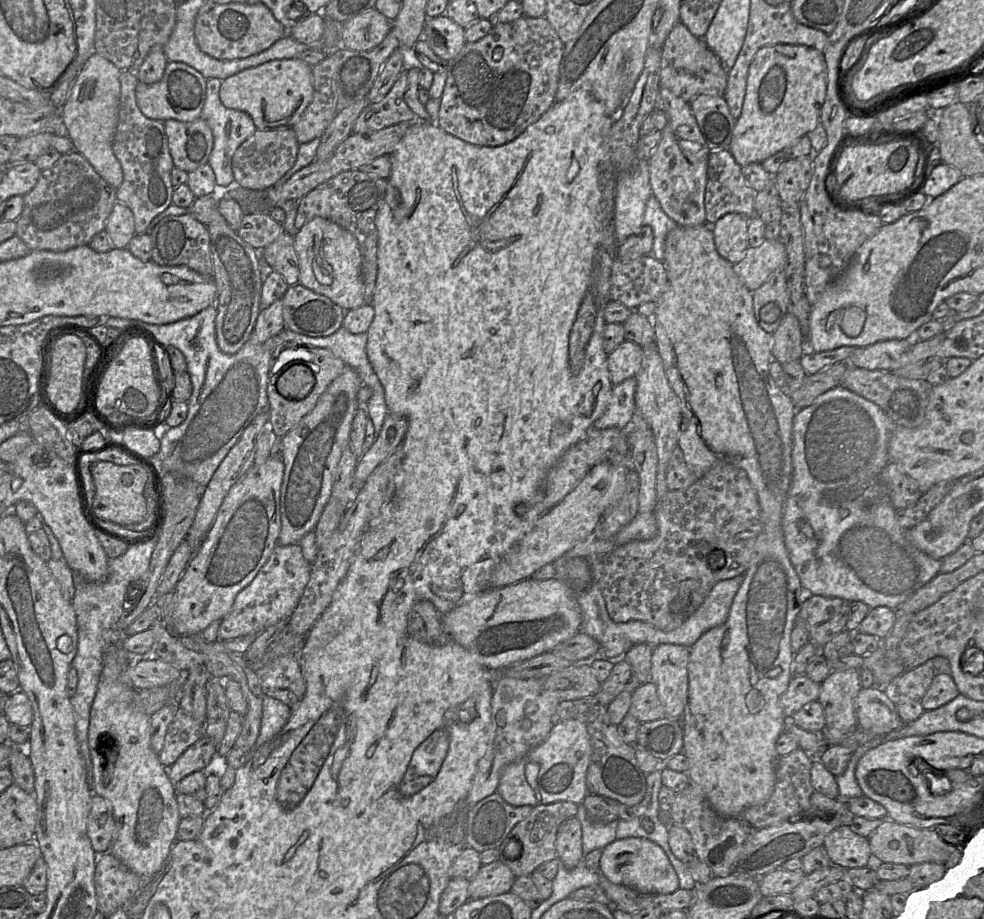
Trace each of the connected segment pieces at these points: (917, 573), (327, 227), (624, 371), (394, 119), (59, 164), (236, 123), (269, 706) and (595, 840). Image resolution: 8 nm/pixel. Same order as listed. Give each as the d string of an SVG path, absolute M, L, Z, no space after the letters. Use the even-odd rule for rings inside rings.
M842 386L827 390L810 405L797 409L792 427L793 472L783 505L782 526L791 563L806 593L860 601L870 608L883 606L896 610L940 573L941 560L930 557L912 544L907 530L899 525L897 510L890 502L864 505L854 500L831 499L834 490L864 488L877 480L890 461L888 442L895 426L877 404ZM801 519L806 519L812 527L813 538L801 533Z
M314 217L293 239L299 262L299 284L328 297L345 311L365 303L361 253L353 234L326 218Z
M625 339L608 354L608 370L613 385L636 377L641 369L643 352L644 349L640 345Z
M402 71L388 93L378 102L369 103L353 125L353 133L370 134L399 123L418 121L404 100L407 73Z
M78 152L62 154L48 170L40 173L34 188L23 196L24 207L16 220L16 236L30 249L64 252L78 246L88 245L92 238L105 229L106 221L117 202L116 190L93 169L90 163Z
M208 78L206 81L206 98L201 117L207 122L213 135L213 147L208 164L211 166L218 188L231 189L237 182L232 170L232 159L237 148L255 131L252 118L245 112L225 107L219 99L221 79Z
M264 696L260 731L255 745L250 749L251 753L278 734L290 716L291 707L275 698Z
M578 805L578 812L575 816L581 823L583 856L595 849L603 849L616 840L618 820L606 824L593 824L589 821L587 811Z

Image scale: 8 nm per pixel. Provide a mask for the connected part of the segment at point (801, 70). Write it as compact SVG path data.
M790 44L760 48L749 67L742 112L728 147L735 161L741 167L762 163L813 131L820 123L826 91L827 65L821 51Z

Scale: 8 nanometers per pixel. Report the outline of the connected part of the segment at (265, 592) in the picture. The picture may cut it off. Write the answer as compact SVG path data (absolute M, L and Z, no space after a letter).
M300 544L277 545L253 581L235 597L231 611L221 620L218 640L228 641L258 635L281 620L289 620L309 582L312 564L303 556Z

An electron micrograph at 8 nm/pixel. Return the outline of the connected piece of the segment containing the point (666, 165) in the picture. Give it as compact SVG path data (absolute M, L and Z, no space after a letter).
M660 87L667 123L660 142L648 160L650 186L662 210L677 225L693 227L706 224L705 189L708 158L711 153L687 101Z

